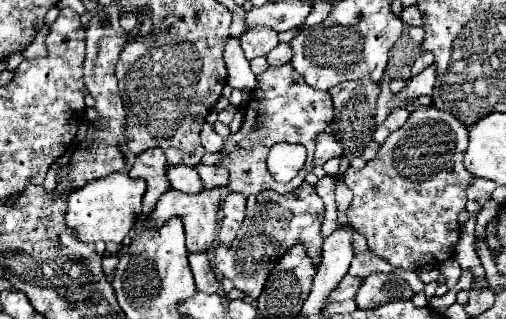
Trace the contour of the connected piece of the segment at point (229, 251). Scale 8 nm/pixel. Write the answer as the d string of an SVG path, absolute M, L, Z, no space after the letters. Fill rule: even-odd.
M306 181L298 189L284 195L276 191L264 191L260 195L252 195L248 197L246 203L246 219L232 245L222 247L218 245L214 251L216 271L218 275L230 279L238 291L246 293L252 299L258 299L272 267L296 243L304 245L308 257L318 267L324 243L324 237L320 235L322 221L324 221L324 203L318 197L316 187Z

